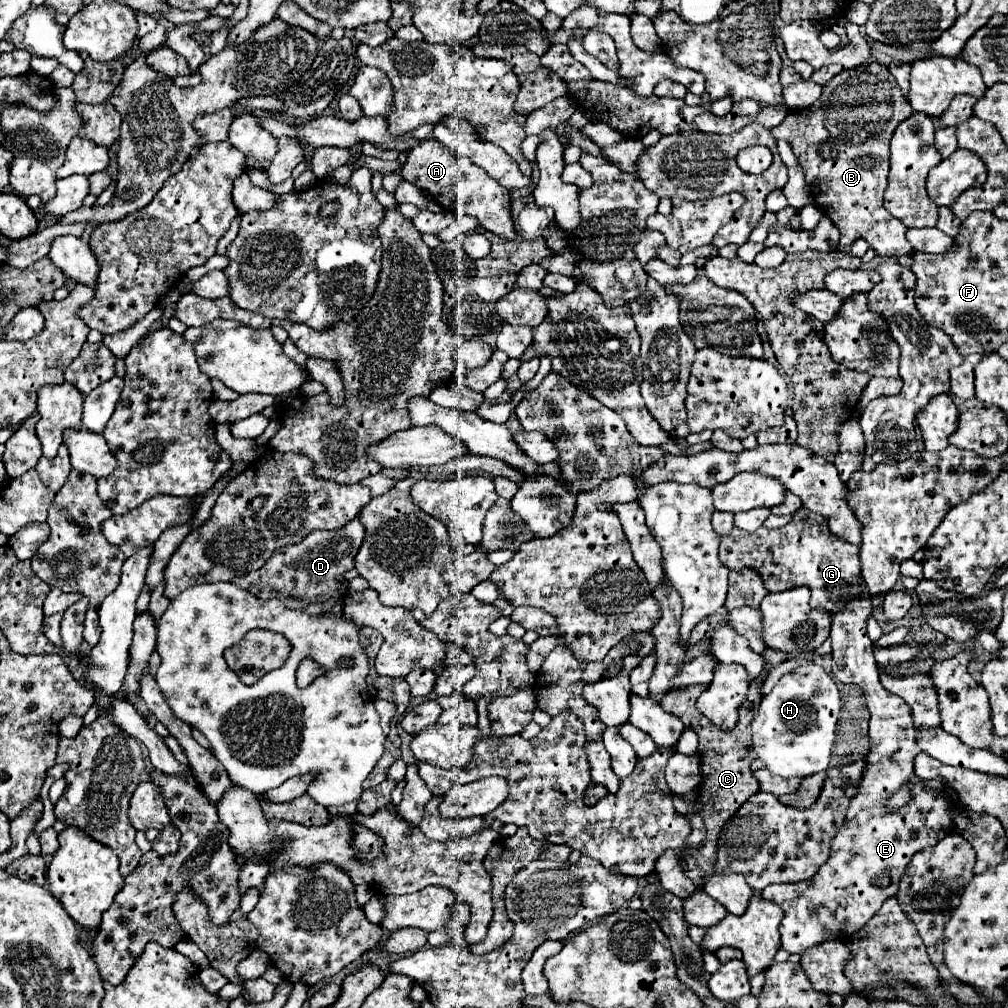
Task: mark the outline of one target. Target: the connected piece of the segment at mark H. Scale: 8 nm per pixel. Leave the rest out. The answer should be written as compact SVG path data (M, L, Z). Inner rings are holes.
M811 663L783 675L773 691L763 697L751 721L753 749L765 763L765 769L779 777L807 777L825 771L831 763L839 709L837 683L823 667Z

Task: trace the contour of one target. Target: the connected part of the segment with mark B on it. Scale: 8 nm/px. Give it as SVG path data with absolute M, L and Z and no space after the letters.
M881 61L845 69L823 85L815 107L789 111L779 127L771 129L773 139L787 139L807 179L815 203L839 227L839 249L849 253L851 241L865 239L877 255L897 257L909 265L913 253L907 243L907 227L885 209L885 187L889 173L889 141L901 121L913 113L895 77Z

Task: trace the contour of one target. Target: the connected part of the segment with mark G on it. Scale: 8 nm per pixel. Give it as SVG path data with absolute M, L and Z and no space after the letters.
M799 509L781 529L759 527L759 531L745 533L735 527L729 535L721 537L719 559L735 571L743 567L755 569L763 577L767 591L787 591L791 587L807 585L811 589L813 609L825 609L831 615L843 611L843 607L835 605L847 605L849 601L859 599L859 593L853 595L853 591L859 591L861 579L859 547L835 539L827 521L807 509Z

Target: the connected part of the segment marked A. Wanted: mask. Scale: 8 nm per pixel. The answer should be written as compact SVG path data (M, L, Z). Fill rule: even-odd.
M425 139L419 145L411 147L411 153L407 153L407 161L403 163L401 175L405 181L425 191L431 199L437 199L437 203L445 211L451 211L453 207L455 215L477 217L481 227L497 233L501 239L515 239L509 209L509 191L499 183L495 183L481 167L471 163L467 157L447 151L447 147L443 147L443 143L439 143L437 139Z

